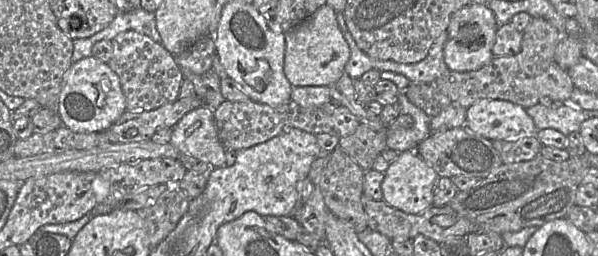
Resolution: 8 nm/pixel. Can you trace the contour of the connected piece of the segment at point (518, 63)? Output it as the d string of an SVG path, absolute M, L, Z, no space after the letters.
M532 17L530 23L522 32L522 47L514 56L493 57L492 60L479 70L468 72L450 71L430 83L439 92L446 95L452 102L468 108L482 99L497 99L513 102L529 108L539 103L540 98L549 96L562 102L569 102L574 89L568 71L562 69L555 60L555 50L560 40L560 32L550 22L543 18Z

